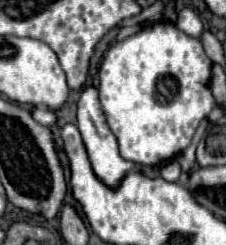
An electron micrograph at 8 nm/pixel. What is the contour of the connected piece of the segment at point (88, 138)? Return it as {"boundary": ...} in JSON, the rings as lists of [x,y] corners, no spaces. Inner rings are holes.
{"boundary":[[[84,86],[84,90],[80,92],[80,100],[78,100],[78,130],[82,134],[82,140],[86,144],[86,150],[88,150],[90,162],[92,162],[92,168],[98,174],[98,178],[102,178],[104,184],[108,184],[108,186],[116,186],[134,168],[134,164],[126,162],[118,154],[118,142],[116,142],[116,136],[112,134],[112,130],[106,124],[106,116],[102,112],[96,86]]]}

